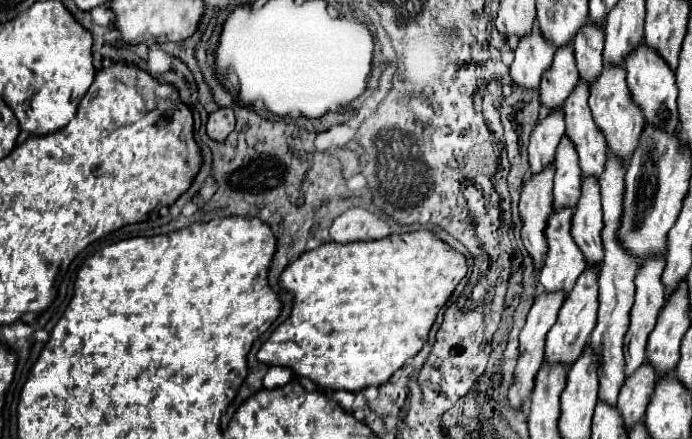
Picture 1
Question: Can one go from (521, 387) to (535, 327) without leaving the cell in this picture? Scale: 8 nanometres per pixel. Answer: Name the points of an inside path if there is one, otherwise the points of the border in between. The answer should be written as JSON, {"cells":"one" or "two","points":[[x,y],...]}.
{"cells":"one","points":[[535,358]]}

